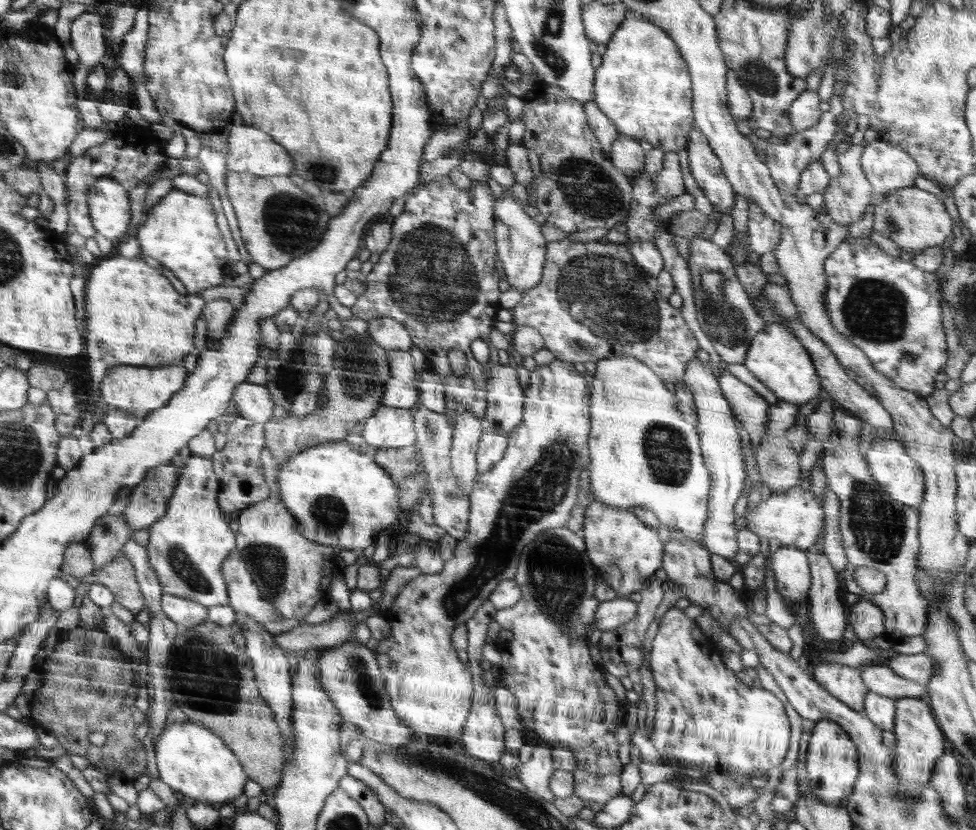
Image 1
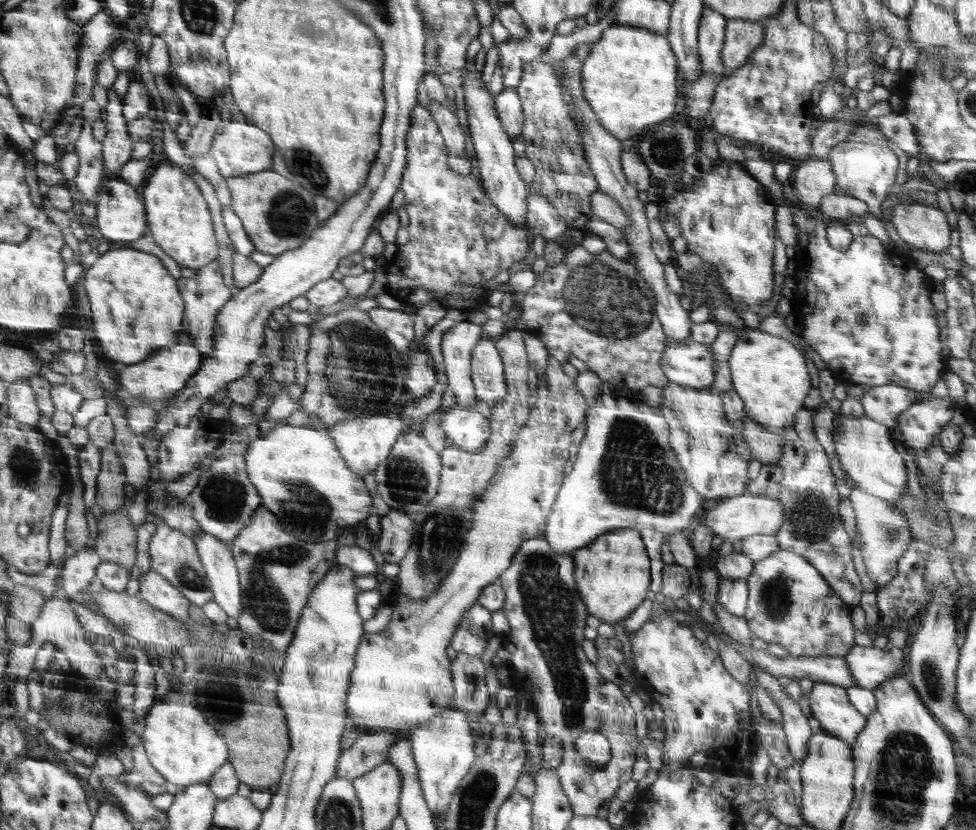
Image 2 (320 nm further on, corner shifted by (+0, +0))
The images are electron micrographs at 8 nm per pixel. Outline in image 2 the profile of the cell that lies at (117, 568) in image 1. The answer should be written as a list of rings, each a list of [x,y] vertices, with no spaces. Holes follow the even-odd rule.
[[[126,506],[114,514],[100,516],[98,536],[94,546],[102,561],[116,562],[132,572],[137,556],[137,532],[126,514]]]

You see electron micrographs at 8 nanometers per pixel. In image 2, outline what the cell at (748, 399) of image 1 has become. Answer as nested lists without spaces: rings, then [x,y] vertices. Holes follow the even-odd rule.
[[[688,337],[677,343],[667,338],[668,348],[662,358],[662,369],[669,382],[693,389],[707,389],[715,379],[712,351],[705,344]]]

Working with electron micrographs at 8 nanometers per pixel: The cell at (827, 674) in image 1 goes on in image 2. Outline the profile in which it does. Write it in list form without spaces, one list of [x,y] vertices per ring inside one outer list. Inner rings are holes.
[[[815,682],[809,696],[811,716],[820,722],[821,730],[844,742],[853,743],[866,726],[867,717],[850,704],[847,689],[834,683]]]

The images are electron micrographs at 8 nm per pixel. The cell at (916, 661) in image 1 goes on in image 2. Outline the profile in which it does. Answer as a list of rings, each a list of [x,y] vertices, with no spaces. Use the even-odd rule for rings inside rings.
[[[856,644],[845,656],[855,684],[870,690],[898,673],[907,673],[905,659],[904,652],[898,647],[881,649]]]

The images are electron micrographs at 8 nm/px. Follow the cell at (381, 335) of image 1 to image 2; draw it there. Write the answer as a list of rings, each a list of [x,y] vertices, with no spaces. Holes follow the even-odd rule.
[[[375,307],[367,313],[398,350],[409,352],[414,348],[413,318],[406,311]]]

